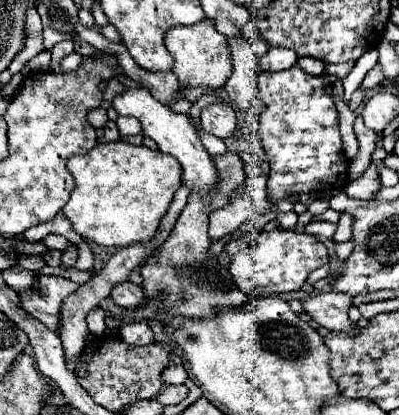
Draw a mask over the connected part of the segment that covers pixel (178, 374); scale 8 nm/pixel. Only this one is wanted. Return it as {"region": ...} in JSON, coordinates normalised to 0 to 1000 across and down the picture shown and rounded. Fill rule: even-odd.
{"region":[[[426,877],[426,882],[406,896],[406,920],[411,920],[416,930],[426,930],[426,925],[461,925],[466,911],[471,911],[471,901],[466,901],[466,892],[461,892],[451,877]]]}

